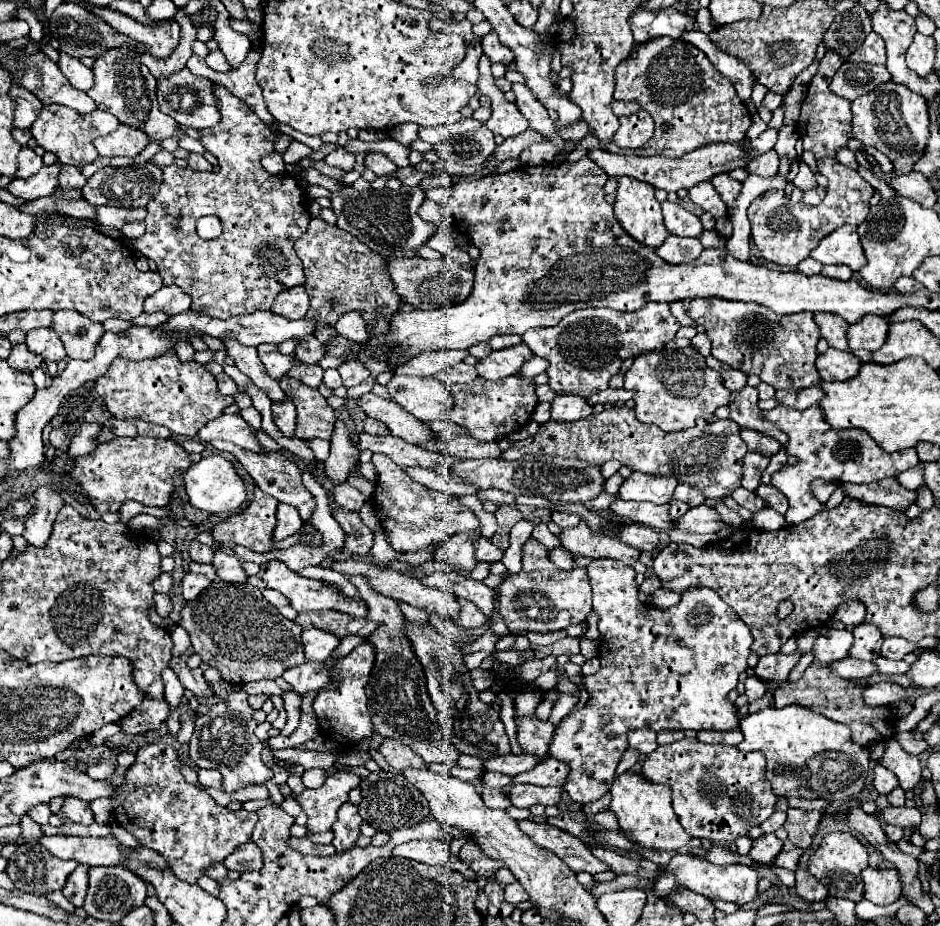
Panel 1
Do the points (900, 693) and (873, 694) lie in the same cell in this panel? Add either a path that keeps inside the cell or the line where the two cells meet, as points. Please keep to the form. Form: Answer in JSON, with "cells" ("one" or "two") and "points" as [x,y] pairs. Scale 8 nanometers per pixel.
{"cells":"one","points":[[887,695]]}

